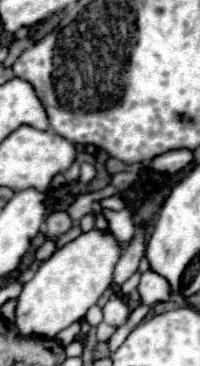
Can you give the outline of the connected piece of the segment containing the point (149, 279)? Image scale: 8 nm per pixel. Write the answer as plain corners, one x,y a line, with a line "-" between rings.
154,271
142,273
138,293
142,297
142,305
154,305
156,301
170,301
174,295
170,289
170,283

